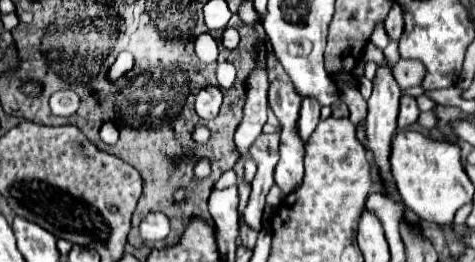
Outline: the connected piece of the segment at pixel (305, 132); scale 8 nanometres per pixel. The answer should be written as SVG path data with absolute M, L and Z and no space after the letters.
M303 99L299 119L297 119L297 135L301 137L303 143L307 143L307 139L311 137L311 133L315 131L317 123L319 123L319 109L321 109L321 105L317 105L317 101Z

